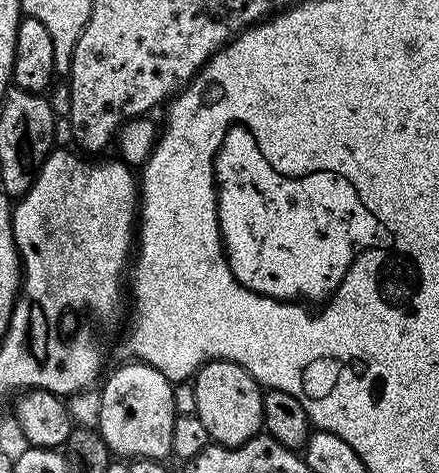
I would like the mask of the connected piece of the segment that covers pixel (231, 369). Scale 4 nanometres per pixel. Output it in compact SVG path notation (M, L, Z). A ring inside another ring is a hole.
M210 361L208 365L199 368L199 372L193 378L193 384L197 391L196 415L205 423L212 442L217 445L243 445L249 439L260 436L263 429L263 395L264 390L259 382L241 367L232 361Z

